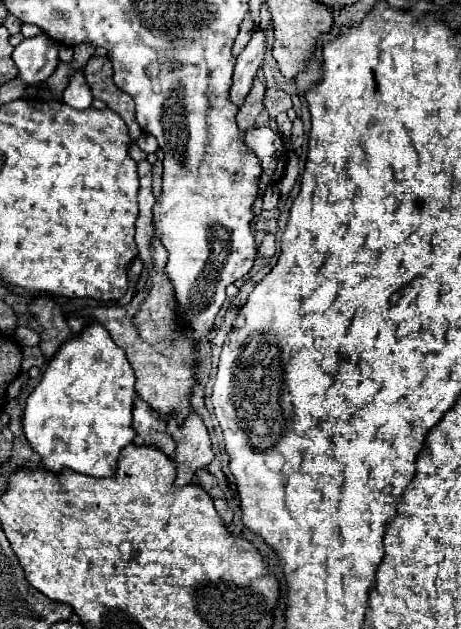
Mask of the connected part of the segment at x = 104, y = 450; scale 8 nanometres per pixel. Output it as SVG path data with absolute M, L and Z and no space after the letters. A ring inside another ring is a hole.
M101 324L87 326L77 338L69 338L53 356L43 372L41 382L25 402L23 432L31 448L41 456L45 470L61 474L65 468L89 476L113 476L119 454L125 446L133 444L135 430L131 426L131 410L135 400L135 374L125 352L113 344L109 332Z

